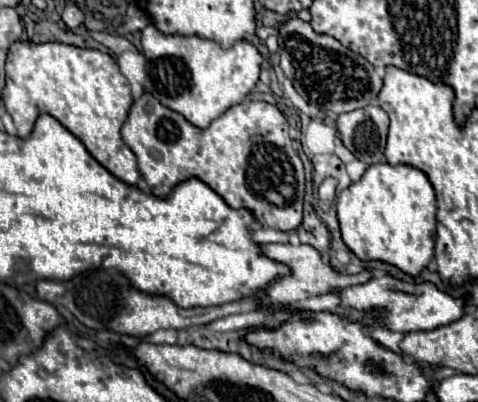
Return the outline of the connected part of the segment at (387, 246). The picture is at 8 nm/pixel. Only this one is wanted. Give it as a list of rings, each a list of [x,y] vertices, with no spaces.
[[[372,164],[358,182],[352,182],[336,200],[342,240],[360,260],[386,260],[410,276],[418,276],[434,254],[436,236],[436,196],[428,176],[408,164]]]

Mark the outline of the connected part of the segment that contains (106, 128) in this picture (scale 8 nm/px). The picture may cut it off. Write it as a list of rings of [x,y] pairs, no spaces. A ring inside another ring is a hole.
[[[16,40],[6,56],[2,102],[12,116],[20,138],[30,136],[38,114],[50,114],[116,178],[132,186],[138,184],[140,172],[136,168],[136,156],[120,138],[120,128],[132,106],[132,92],[110,54],[62,42],[32,44]]]

